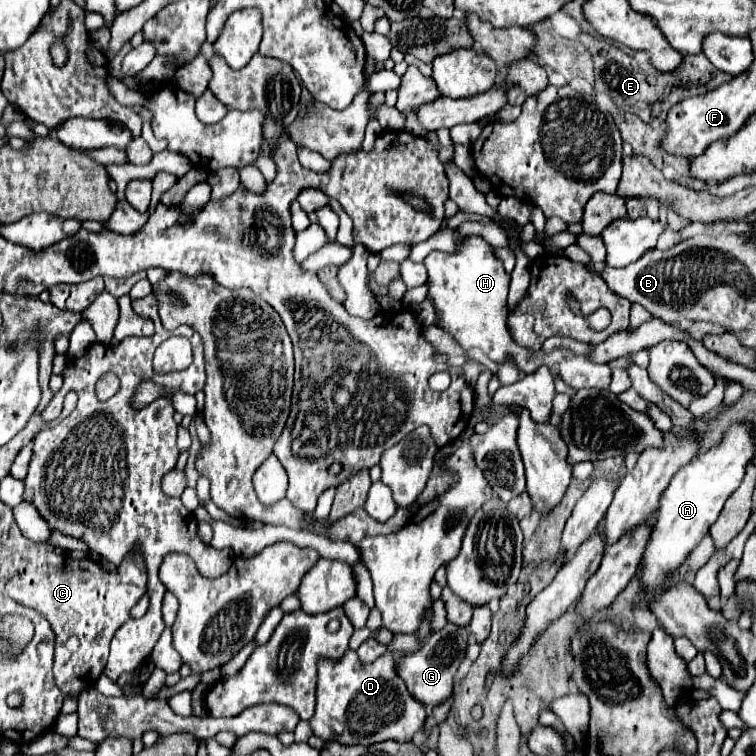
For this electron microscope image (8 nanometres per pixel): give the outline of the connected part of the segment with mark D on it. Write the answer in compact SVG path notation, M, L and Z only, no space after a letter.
M348 650L340 662L320 662L316 714L310 720L318 738L328 740L332 718L344 724L344 736L340 742L346 744L350 740L348 744L372 746L386 740L412 740L412 736L424 726L426 710L408 694L404 682L400 682L392 652L386 652L372 664L362 664L356 658L356 652Z

